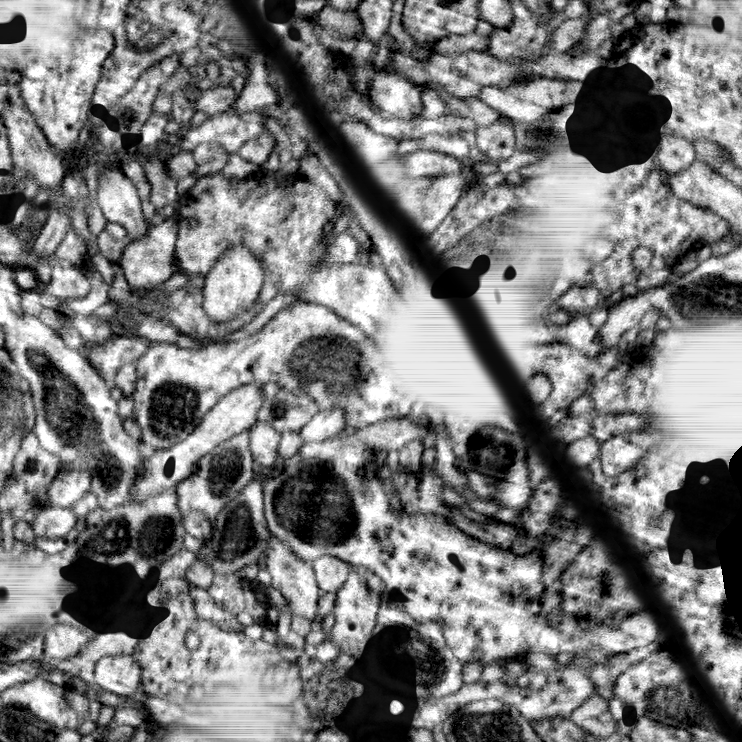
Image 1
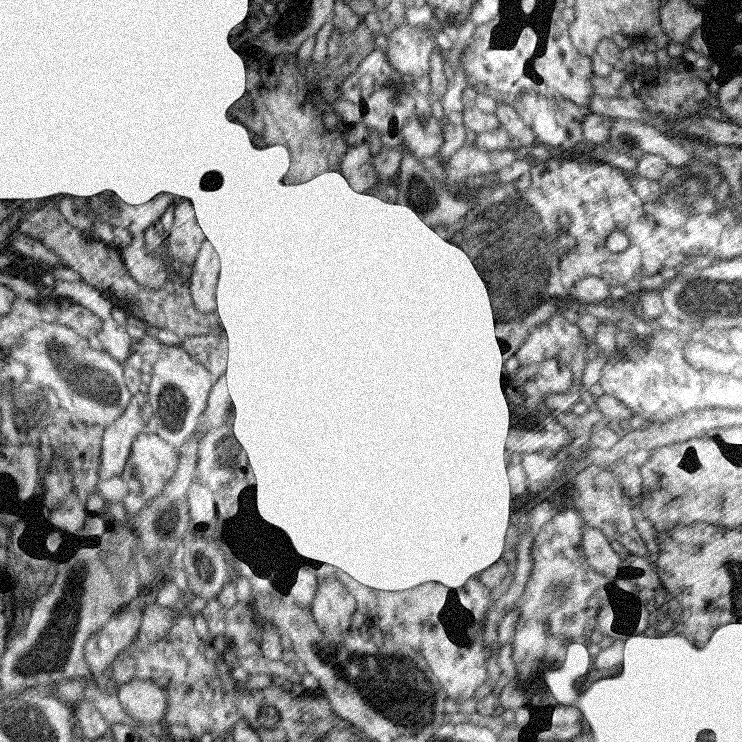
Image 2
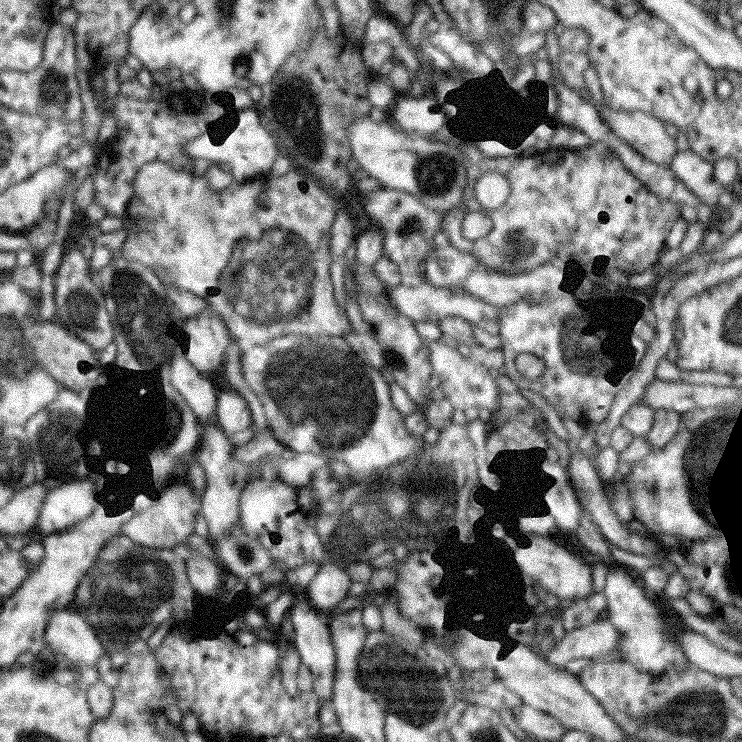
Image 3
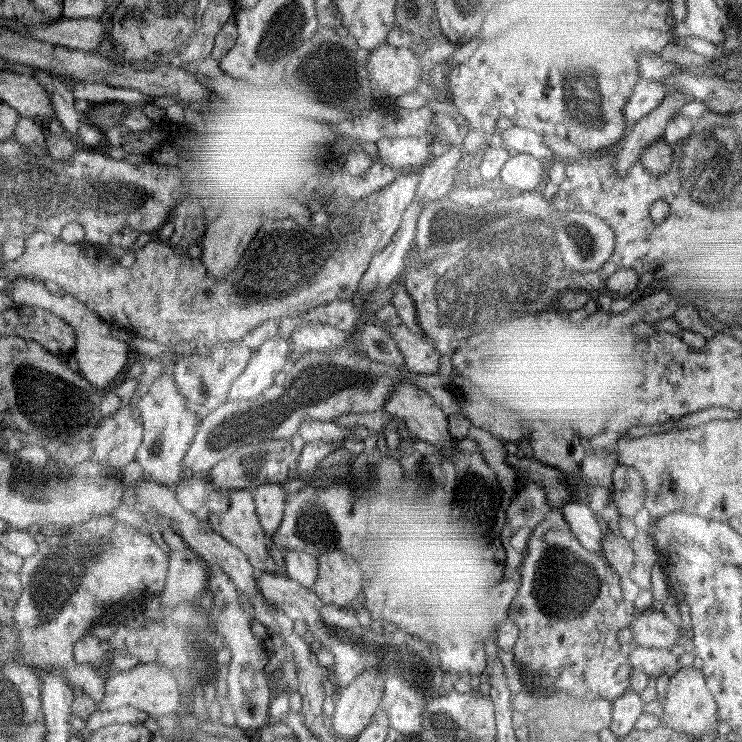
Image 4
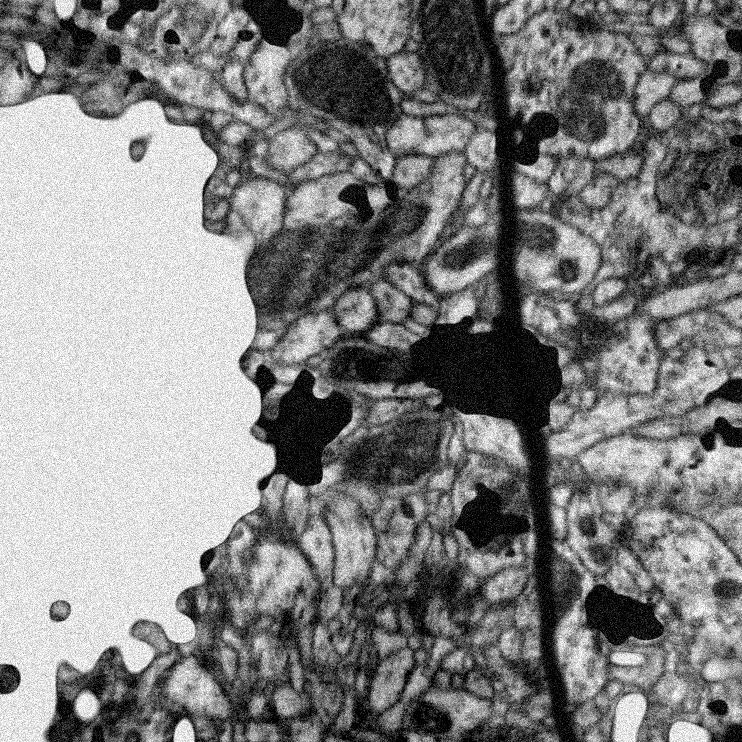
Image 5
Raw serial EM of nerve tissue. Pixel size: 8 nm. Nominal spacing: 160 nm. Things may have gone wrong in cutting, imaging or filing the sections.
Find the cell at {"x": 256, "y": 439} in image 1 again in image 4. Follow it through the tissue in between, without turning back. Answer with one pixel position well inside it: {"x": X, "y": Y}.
{"x": 270, "y": 498}

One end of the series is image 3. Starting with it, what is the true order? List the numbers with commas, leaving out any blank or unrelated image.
3, 1, 2, 4, 5

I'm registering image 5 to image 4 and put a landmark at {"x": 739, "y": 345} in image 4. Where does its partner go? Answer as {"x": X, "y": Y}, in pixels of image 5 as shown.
{"x": 718, "y": 354}

